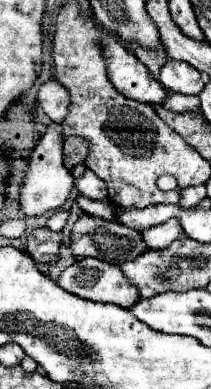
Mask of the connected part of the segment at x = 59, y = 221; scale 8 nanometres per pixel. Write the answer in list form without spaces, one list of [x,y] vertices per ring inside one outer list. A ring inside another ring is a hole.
[[[58,210],[58,212],[54,212],[54,214],[48,218],[46,226],[48,226],[50,230],[62,232],[62,228],[66,226],[66,220],[68,220],[68,212],[66,212],[66,210]]]

